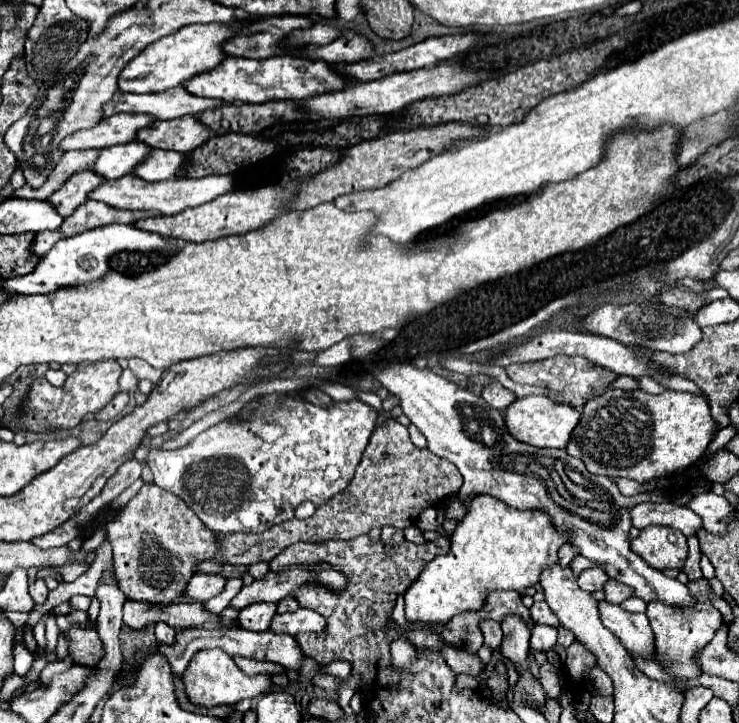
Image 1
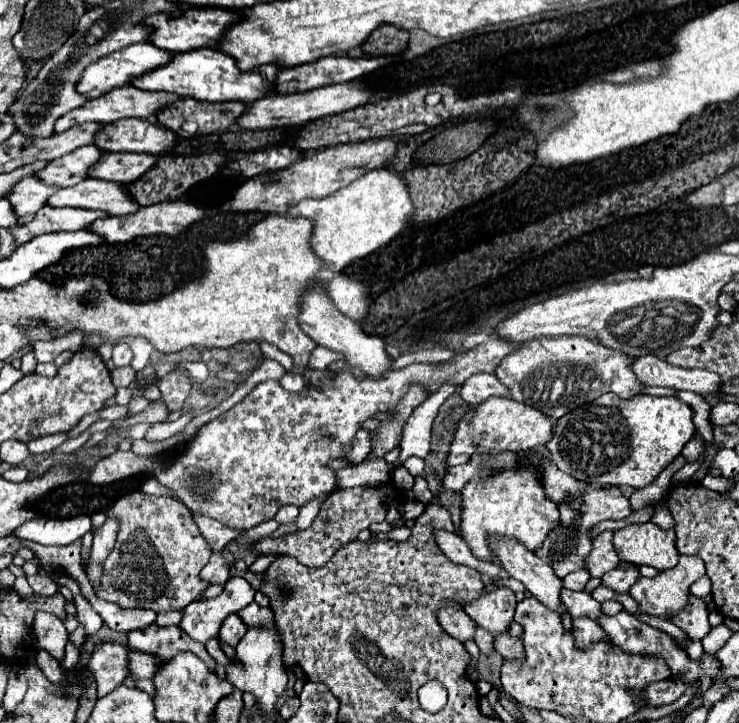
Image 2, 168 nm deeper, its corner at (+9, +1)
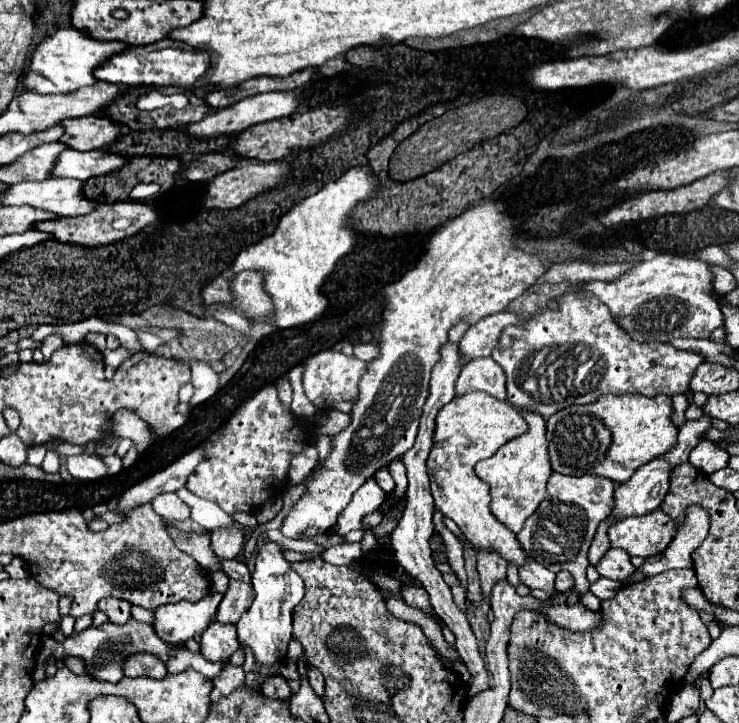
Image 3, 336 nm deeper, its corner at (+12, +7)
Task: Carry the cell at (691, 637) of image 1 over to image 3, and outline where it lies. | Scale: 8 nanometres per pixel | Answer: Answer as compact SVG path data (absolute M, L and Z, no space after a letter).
M690 505L684 515L684 523L678 527L676 539L668 545L668 551L662 551L660 555L654 555L652 559L646 559L646 563L640 567L640 571L650 577L658 575L666 569L678 569L678 567L692 567L692 553L700 547L700 543L708 535L708 513L700 505Z

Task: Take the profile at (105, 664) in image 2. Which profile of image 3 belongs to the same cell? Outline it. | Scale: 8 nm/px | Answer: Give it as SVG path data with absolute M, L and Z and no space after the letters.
M138 653L128 657L124 665L124 675L126 677L154 677L154 679L164 679L166 677L166 667L156 655L152 653Z

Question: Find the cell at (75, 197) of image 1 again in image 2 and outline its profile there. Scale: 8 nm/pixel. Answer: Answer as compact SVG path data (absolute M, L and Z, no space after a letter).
M27 177L13 187L9 201L19 219L27 223L35 219L35 213L47 205L47 197L51 197L55 191L59 191L59 185L43 185L43 181L35 181L35 177Z

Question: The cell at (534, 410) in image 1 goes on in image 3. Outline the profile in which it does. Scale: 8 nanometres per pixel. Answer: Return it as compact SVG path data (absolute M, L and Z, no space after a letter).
M486 393L456 395L436 415L434 445L426 461L436 509L460 527L474 549L492 549L506 561L514 561L518 567L526 563L526 553L520 547L516 535L490 513L488 485L476 477L474 465L480 459L492 457L498 447L522 433L526 433L526 421L508 401L498 401Z

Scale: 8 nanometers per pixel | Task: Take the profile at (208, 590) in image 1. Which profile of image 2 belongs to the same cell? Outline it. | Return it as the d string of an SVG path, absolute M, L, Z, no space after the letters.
M221 553L211 555L209 563L203 567L201 577L203 577L203 581L207 581L207 585L225 585L227 583L227 579L229 579L229 567L225 565Z

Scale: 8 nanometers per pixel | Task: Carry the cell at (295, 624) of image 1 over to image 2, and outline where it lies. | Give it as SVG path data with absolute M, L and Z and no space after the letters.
M251 603L241 609L239 615L247 625L273 625L273 611L269 607L259 607L257 603Z

